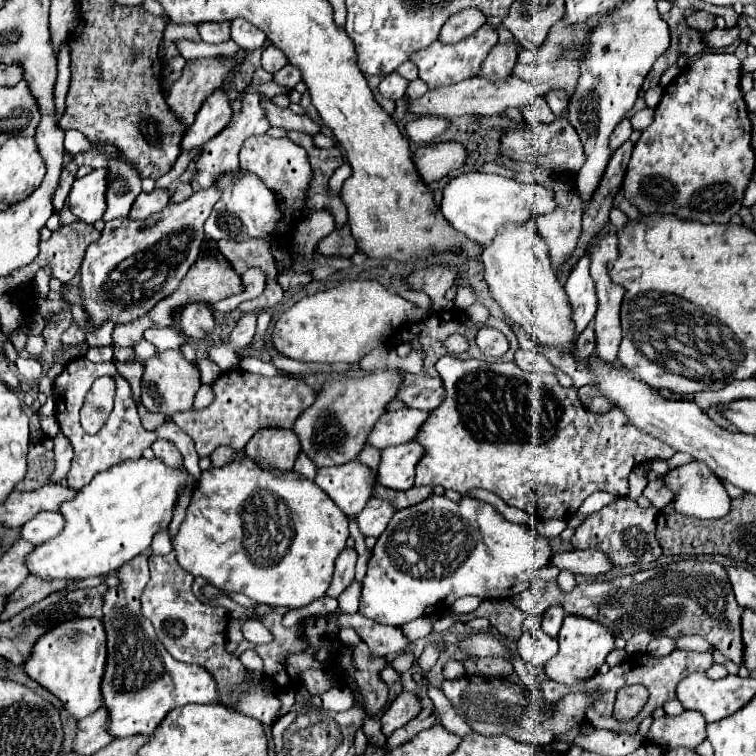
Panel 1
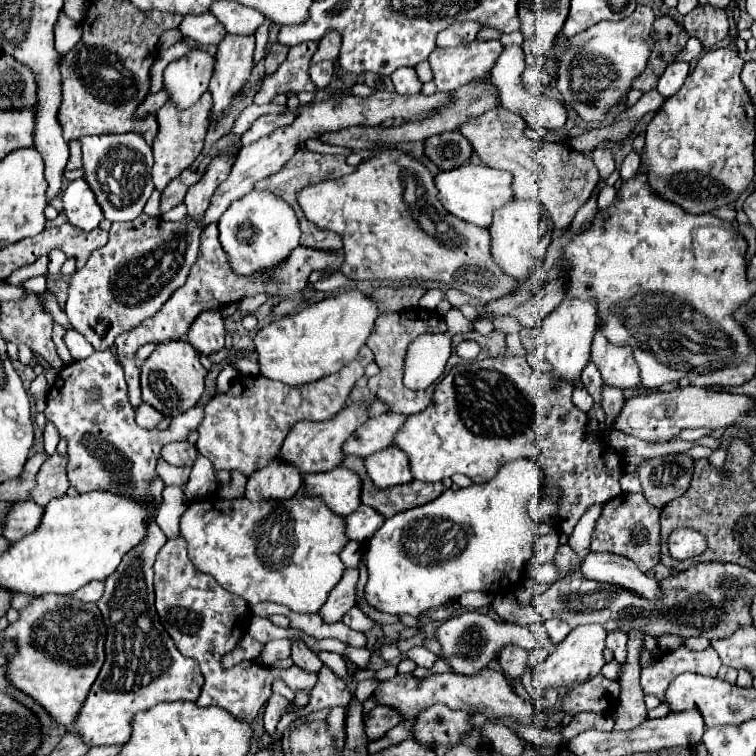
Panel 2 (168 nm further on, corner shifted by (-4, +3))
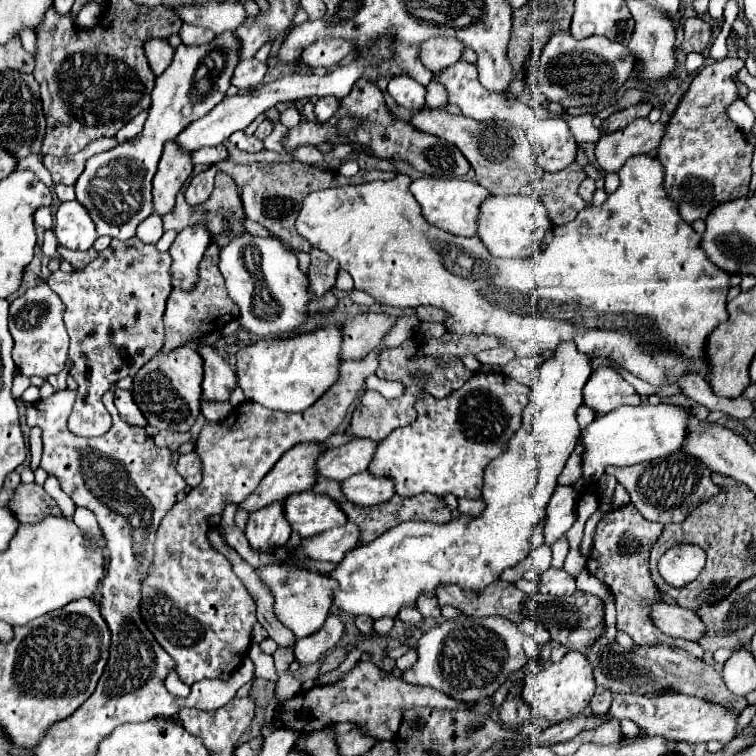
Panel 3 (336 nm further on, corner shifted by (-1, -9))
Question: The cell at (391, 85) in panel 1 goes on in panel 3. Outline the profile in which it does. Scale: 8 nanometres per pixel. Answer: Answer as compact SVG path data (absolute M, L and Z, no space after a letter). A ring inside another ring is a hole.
M396 76L388 82L388 94L396 100L396 104L408 110L424 108L426 88L408 76Z

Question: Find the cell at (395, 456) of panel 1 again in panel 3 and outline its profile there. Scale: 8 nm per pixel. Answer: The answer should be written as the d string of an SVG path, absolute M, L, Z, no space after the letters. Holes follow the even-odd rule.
M368 470L350 476L342 482L342 490L348 500L358 506L374 506L390 500L396 494L394 482L386 476L374 476Z

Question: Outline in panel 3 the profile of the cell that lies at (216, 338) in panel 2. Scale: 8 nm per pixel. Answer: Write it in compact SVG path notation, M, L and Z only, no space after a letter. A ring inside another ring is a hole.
M198 346L198 354L204 360L204 382L202 382L202 400L228 400L238 378L232 366L216 352L212 346Z

